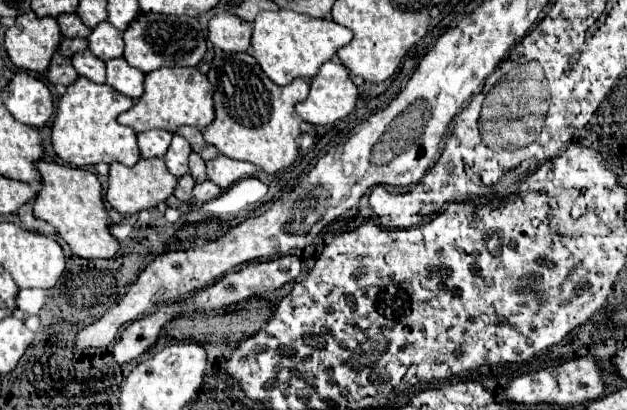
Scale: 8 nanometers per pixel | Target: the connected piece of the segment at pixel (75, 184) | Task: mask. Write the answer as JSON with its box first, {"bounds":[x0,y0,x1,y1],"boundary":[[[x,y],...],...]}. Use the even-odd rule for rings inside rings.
{"bounds":[34,162,120,260],"boundary":[[[38,162],[36,166],[42,174],[42,190],[34,200],[34,216],[52,224],[58,230],[58,236],[66,240],[76,256],[84,260],[114,258],[120,250],[120,242],[108,230],[112,222],[102,198],[102,184],[98,182],[96,174],[66,164]]]}

